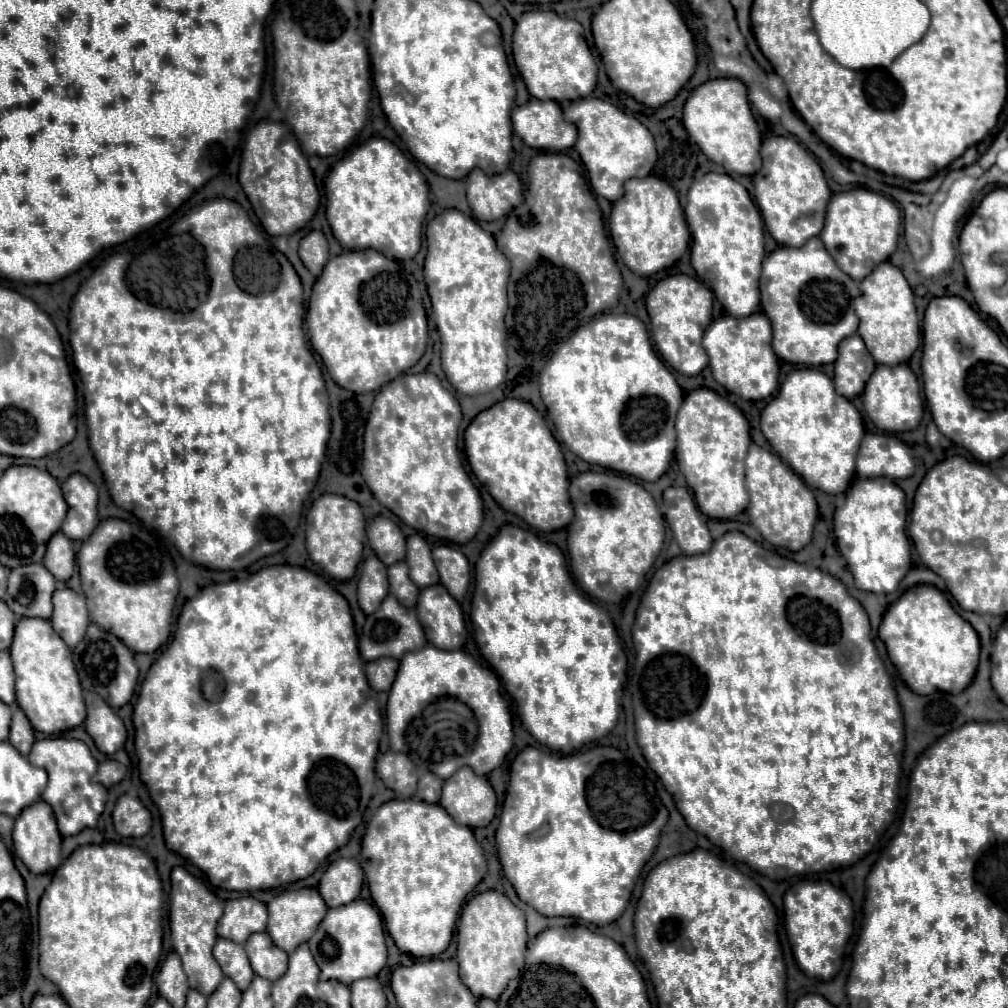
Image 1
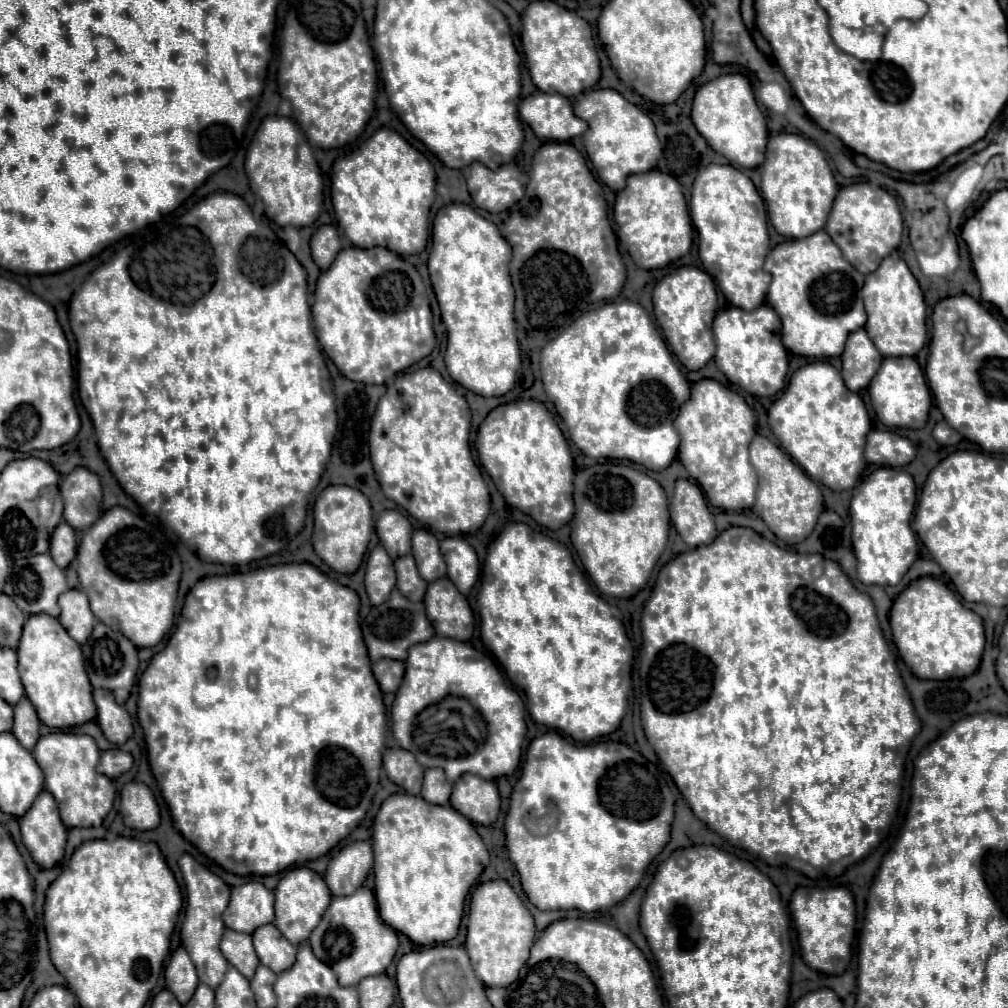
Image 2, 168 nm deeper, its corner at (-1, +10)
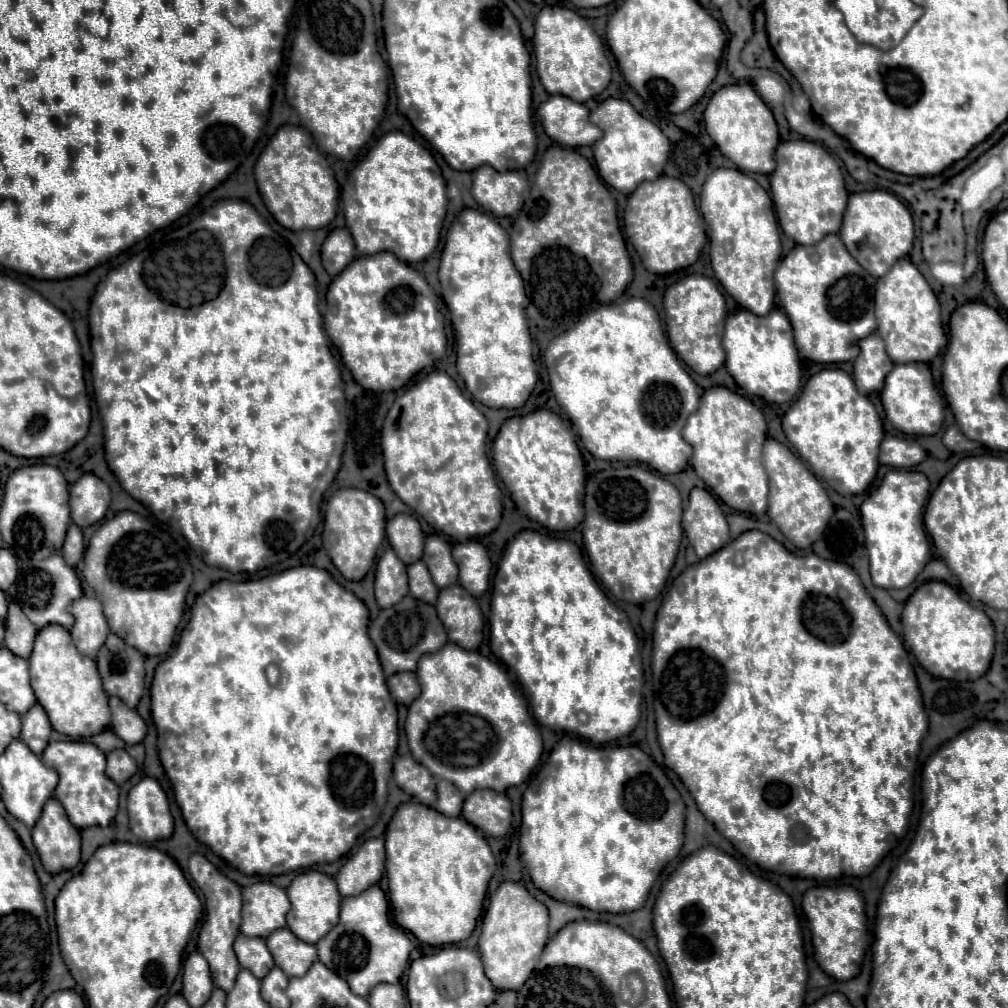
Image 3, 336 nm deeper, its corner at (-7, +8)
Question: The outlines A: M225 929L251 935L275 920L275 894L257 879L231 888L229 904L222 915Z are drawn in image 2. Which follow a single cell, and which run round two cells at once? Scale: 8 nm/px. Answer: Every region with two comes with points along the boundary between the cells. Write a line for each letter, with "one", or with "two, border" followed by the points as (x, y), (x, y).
A: one

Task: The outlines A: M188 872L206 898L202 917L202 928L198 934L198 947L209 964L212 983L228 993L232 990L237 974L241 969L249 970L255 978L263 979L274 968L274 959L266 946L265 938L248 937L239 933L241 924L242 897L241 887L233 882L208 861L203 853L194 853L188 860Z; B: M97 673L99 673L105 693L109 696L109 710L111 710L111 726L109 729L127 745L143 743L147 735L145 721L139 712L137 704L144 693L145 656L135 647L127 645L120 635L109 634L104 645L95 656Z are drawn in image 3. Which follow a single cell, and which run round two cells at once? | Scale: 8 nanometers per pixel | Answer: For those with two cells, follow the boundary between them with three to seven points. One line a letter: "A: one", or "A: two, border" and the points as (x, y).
A: two, border (239, 933), (232, 942), (232, 948), (241, 968)
B: two, border (109, 697), (116, 696), (130, 708), (135, 709)

